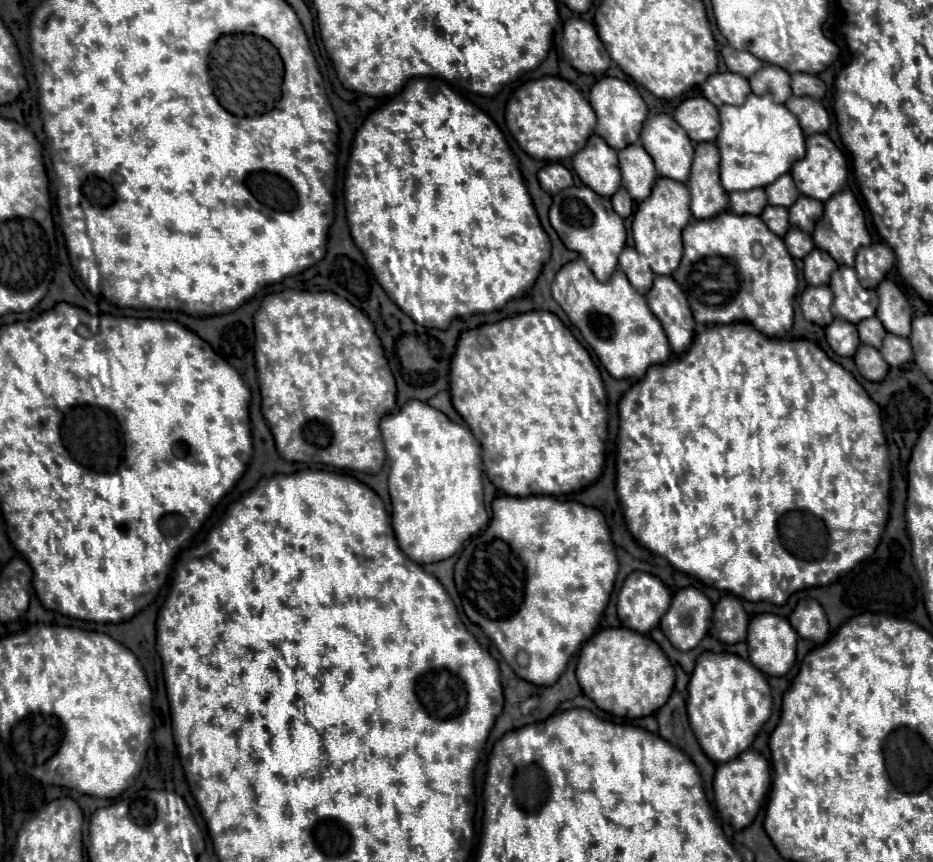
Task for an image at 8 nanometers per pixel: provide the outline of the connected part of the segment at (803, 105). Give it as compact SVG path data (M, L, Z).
M790 96L786 100L786 108L798 116L806 136L816 132L826 132L830 126L826 108L818 100L812 100L810 96Z

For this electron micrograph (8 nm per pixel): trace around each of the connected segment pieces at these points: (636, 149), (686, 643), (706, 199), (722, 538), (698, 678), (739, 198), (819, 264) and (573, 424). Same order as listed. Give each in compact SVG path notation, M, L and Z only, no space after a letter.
M636 142L628 148L622 148L618 152L618 158L622 170L622 186L636 202L648 198L652 184L658 176L648 152L644 152L644 148L640 148L640 142Z
M694 586L682 588L672 596L668 612L660 620L662 632L678 650L692 650L708 632L712 602Z
M714 142L696 144L688 188L692 194L690 210L694 218L712 218L728 208L728 192L720 184L720 152Z
M748 322L706 326L696 332L692 348L688 348L684 356L648 368L646 376L622 396L618 410L616 492L624 506L628 530L644 548L666 558L676 570L750 602L768 600L774 604L784 604L792 592L812 586L826 586L836 580L840 572L852 570L860 560L866 560L876 550L888 520L888 492L891 491L888 444L880 408L872 404L858 380L838 362L828 358L818 344L806 338L768 338Z
M706 650L698 656L694 672L690 676L686 708L688 708L688 720L692 724L692 732L698 738L698 744L702 746L704 754L714 762L724 762L724 760L728 762L740 752L750 748L758 730L770 718L772 696L770 696L770 686L768 686L766 676L758 668L752 668L752 662L740 658L738 654Z
M752 188L752 192L732 192L730 210L736 214L760 214L766 206L766 192L762 188Z
M814 248L806 258L804 258L804 278L808 278L806 282L812 286L820 286L820 284L828 284L830 272L836 270L838 264L836 260L832 260L832 256L828 256L828 252Z
M532 310L532 312L524 312L524 314L516 314L510 318L504 318L500 322L494 324L482 324L476 330L466 330L460 334L458 342L456 342L456 350L450 362L450 374L448 374L448 382L450 382L450 394L452 394L452 404L456 408L456 412L462 416L462 420L470 426L472 434L476 436L476 440L480 442L482 450L486 454L482 454L484 460L484 472L490 478L490 482L510 494L510 496L532 496L532 494L546 494L546 496L564 496L570 492L578 492L584 486L592 484L604 466L604 442L606 442L606 430L594 430L592 432L592 416L596 416L596 408L606 408L606 392L604 392L604 384L600 378L598 368L594 366L588 350L574 338L574 334L560 322L560 318L552 312L546 310Z

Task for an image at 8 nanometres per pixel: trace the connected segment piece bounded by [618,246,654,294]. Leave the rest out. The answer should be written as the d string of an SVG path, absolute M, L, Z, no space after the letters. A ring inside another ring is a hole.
M624 248L620 254L620 262L618 262L620 270L628 276L630 284L640 292L646 294L652 288L652 280L654 280L654 272L648 268L648 262L634 250L634 248Z

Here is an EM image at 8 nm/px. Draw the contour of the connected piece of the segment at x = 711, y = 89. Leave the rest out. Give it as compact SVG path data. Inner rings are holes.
M722 72L722 74L712 74L702 84L702 92L714 106L742 104L750 92L750 84L740 74Z

